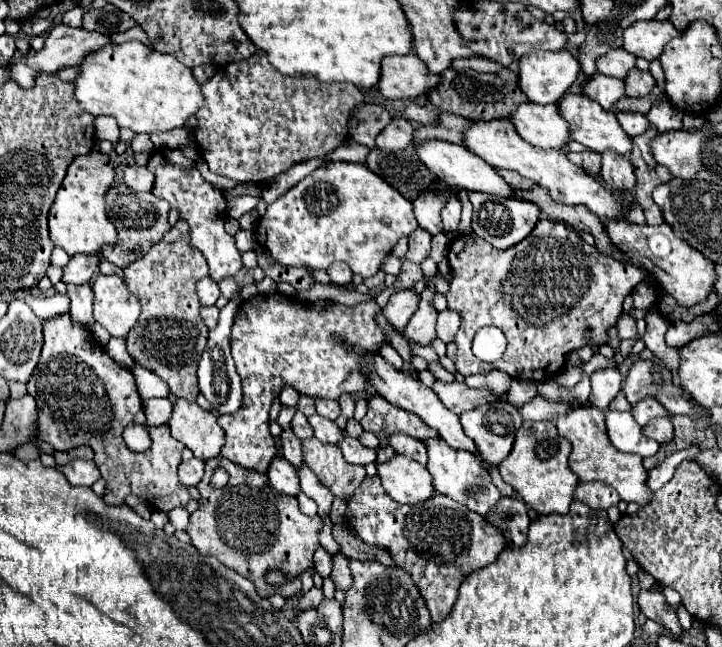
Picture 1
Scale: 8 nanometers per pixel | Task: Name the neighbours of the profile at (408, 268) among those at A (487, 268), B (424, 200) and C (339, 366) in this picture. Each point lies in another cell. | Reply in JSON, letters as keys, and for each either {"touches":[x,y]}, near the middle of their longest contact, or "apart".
{"A":"apart","B":"apart","C":{"touches":[376,303]}}

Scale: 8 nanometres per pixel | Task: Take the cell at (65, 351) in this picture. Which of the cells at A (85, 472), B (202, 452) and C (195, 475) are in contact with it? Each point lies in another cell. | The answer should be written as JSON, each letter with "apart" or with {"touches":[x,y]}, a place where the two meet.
{"A":{"touches":[97,467]},"B":{"touches":[174,437]},"C":{"touches":[179,478]}}

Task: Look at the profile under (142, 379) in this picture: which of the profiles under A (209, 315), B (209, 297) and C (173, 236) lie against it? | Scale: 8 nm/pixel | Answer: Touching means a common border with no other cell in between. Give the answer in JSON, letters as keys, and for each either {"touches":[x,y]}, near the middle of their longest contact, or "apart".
{"A":"apart","B":"apart","C":{"touches":[156,374]}}

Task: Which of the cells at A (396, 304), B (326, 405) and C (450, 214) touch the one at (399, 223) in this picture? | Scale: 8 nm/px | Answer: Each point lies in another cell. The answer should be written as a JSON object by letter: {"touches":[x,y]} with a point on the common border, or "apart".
{"A":"apart","B":"apart","C":"apart"}

